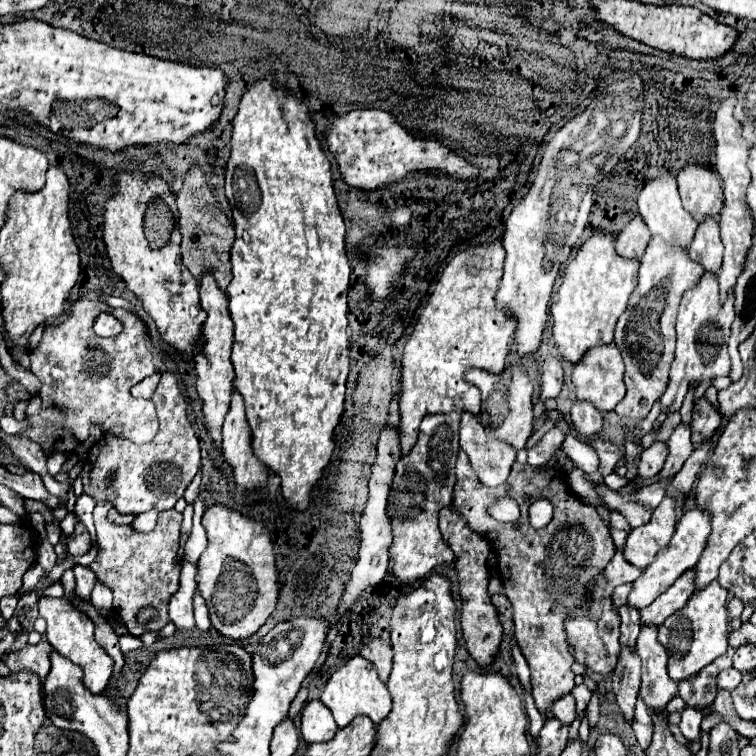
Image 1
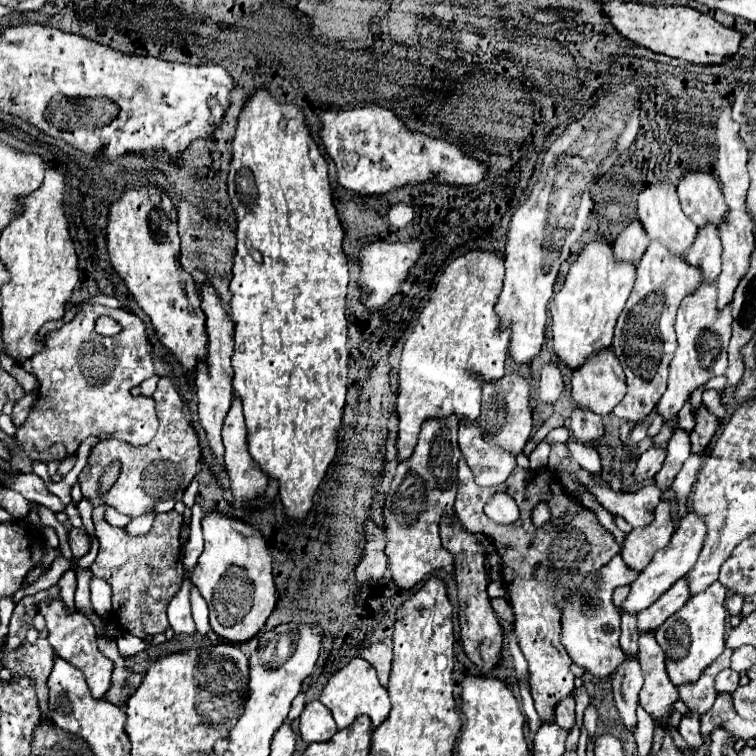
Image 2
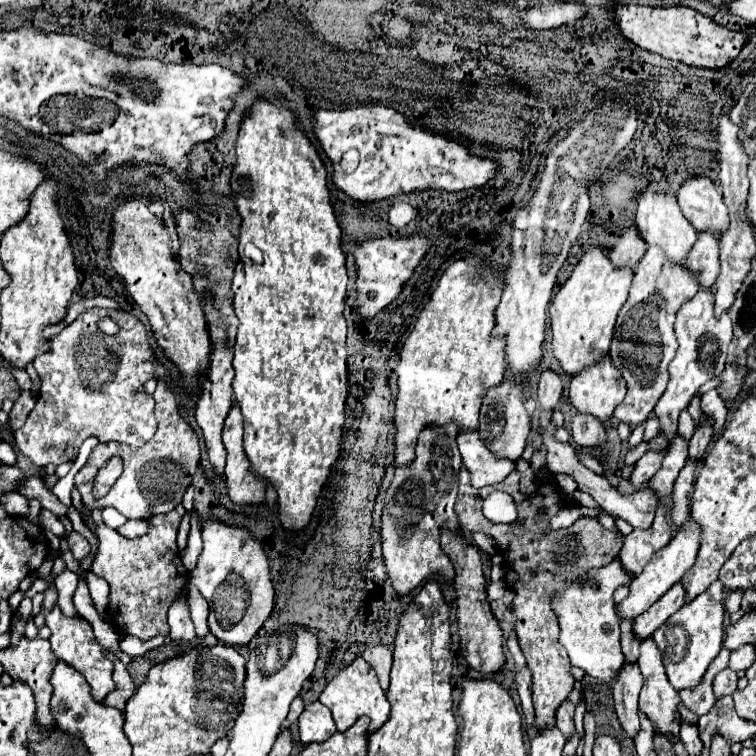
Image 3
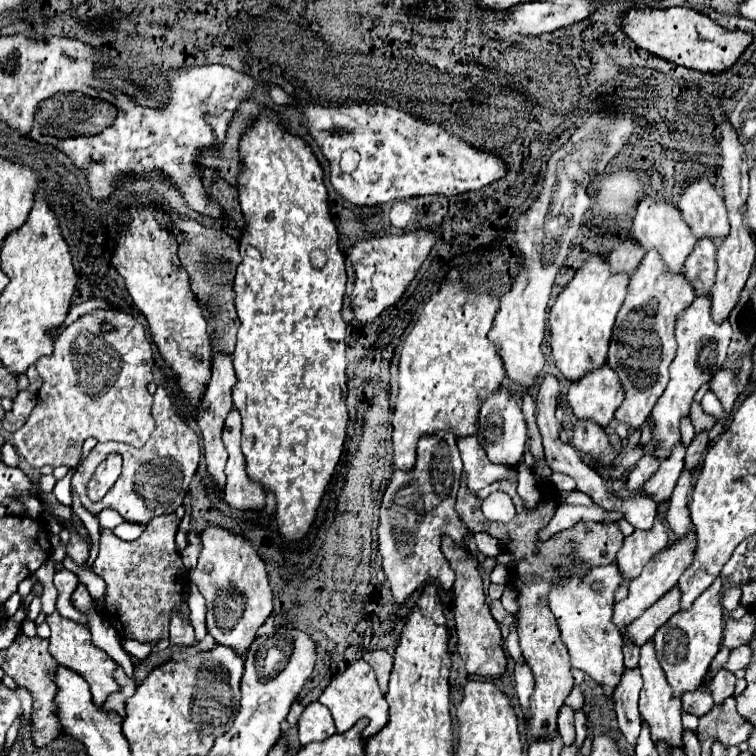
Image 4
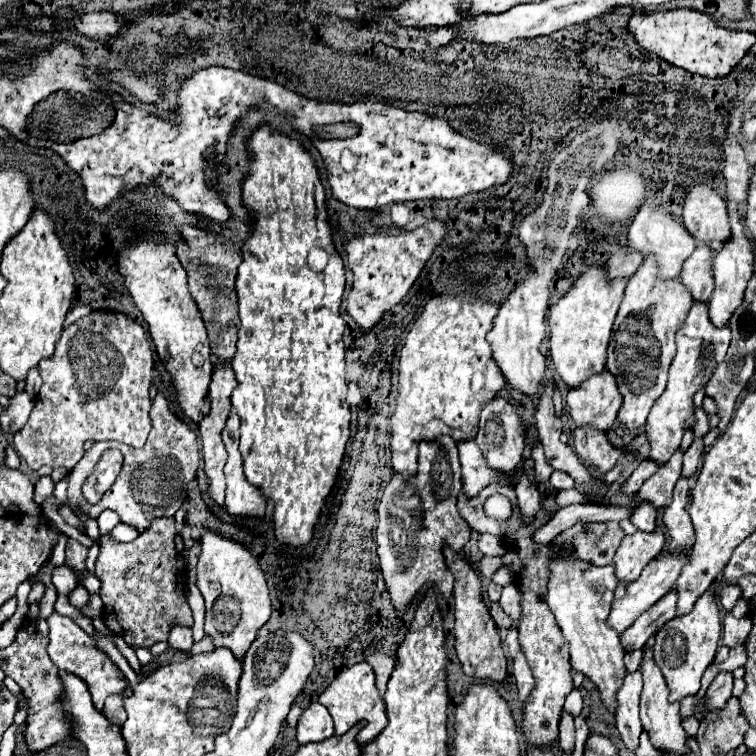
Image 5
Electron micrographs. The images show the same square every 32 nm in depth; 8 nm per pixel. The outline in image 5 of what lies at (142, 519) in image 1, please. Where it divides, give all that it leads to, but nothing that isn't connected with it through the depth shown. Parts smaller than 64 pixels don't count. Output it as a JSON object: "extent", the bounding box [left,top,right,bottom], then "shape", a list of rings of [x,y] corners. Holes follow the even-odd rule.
{"extent":[110,524,140,542],"shape":[[[118,524],[110,534],[118,542],[132,542],[132,540],[136,540],[136,536],[140,536],[140,532],[136,532],[134,528],[128,528],[128,524]]]}

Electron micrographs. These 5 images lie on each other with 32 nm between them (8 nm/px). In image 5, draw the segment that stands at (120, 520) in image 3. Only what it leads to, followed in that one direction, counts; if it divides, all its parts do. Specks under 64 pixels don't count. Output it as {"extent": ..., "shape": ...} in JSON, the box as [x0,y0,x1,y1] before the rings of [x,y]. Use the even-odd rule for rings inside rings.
{"extent":[97,510,120,542],"shape":[[[105,510],[100,514],[97,522],[100,530],[99,537],[97,538],[97,541],[99,542],[104,534],[111,532],[112,529],[120,523],[120,519],[114,511]]]}

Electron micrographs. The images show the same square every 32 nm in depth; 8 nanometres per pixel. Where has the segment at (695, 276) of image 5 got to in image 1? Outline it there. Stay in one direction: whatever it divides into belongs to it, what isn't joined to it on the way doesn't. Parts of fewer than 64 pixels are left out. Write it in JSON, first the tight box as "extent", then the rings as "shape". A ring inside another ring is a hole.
{"extent":[688,220,722,274],"shape":[[[702,220],[702,224],[696,228],[692,244],[688,246],[688,254],[692,260],[702,262],[706,270],[718,274],[722,264],[722,240],[718,220]]]}

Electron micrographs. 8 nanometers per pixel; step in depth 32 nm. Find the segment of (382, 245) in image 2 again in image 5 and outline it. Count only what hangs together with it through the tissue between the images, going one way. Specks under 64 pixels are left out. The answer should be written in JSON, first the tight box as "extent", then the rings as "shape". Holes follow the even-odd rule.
{"extent":[346,224,444,332],"shape":[[[424,224],[414,230],[404,230],[396,236],[382,236],[382,234],[366,234],[362,238],[352,238],[346,244],[346,258],[354,272],[352,292],[348,296],[348,314],[360,324],[362,332],[368,332],[384,312],[396,306],[414,280],[418,278],[420,270],[428,262],[430,254],[434,252],[436,244],[444,238],[442,224]]]}

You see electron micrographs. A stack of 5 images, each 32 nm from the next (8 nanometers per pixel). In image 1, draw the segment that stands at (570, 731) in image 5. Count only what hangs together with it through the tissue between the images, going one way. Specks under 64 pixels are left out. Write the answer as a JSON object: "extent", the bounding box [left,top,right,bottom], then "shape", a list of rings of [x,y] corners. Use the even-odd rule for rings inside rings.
{"extent":[552,694,576,724],"shape":[[[572,694],[568,696],[560,696],[560,700],[556,700],[556,704],[552,704],[552,714],[564,722],[564,724],[570,724],[574,720],[574,714],[576,714],[576,700]]]}

